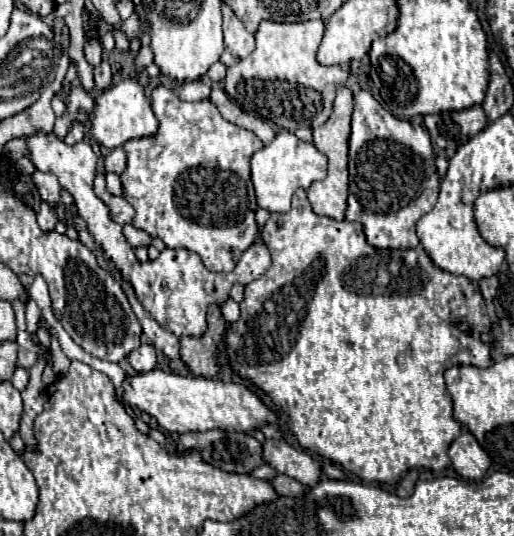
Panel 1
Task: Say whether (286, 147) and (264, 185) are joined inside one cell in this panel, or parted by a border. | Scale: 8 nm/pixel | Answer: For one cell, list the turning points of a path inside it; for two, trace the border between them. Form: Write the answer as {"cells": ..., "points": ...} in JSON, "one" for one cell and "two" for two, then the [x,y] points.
{"cells":"one","points":[[267,159]]}

